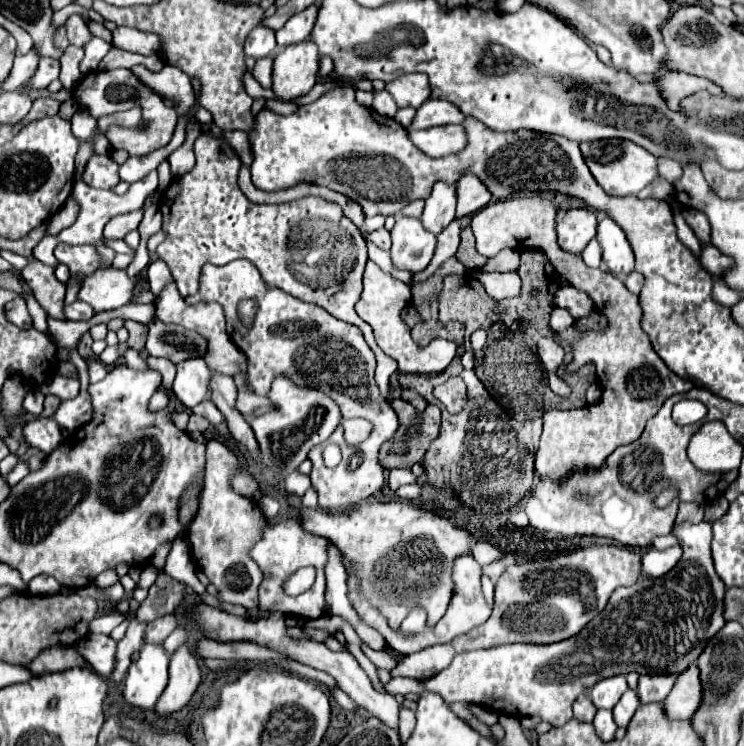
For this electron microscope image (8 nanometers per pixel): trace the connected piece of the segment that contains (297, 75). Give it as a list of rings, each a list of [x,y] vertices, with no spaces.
[[[311,40],[279,50],[273,62],[273,94],[279,102],[305,96],[317,82],[319,54]]]

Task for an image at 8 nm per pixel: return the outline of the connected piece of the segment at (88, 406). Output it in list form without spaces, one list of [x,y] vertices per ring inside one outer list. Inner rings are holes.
[[[89,374],[87,376],[79,376],[81,380],[81,392],[77,398],[73,400],[65,400],[61,402],[59,410],[55,412],[55,422],[59,422],[61,428],[73,432],[77,428],[81,428],[83,424],[87,424],[93,416],[93,404],[91,404],[91,396],[87,392],[89,386]]]

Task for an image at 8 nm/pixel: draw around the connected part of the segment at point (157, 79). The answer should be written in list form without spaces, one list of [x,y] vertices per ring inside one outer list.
[[[133,66],[131,72],[149,88],[153,88],[157,94],[161,94],[167,100],[177,102],[177,114],[187,112],[193,106],[193,88],[189,82],[189,76],[179,70],[177,66],[165,66],[157,74],[149,74],[149,70],[141,66]]]

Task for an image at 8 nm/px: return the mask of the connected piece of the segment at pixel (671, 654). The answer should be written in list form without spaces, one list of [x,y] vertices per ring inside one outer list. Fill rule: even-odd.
[[[683,522],[673,530],[673,534],[683,542],[683,558],[681,564],[677,564],[669,574],[661,578],[645,578],[637,580],[633,586],[621,586],[617,588],[605,610],[597,614],[589,626],[581,630],[579,636],[573,636],[569,640],[561,640],[557,644],[505,644],[497,648],[487,650],[473,650],[457,654],[455,660],[441,670],[439,674],[427,678],[427,680],[415,680],[415,678],[395,677],[387,684],[383,684],[383,690],[397,696],[406,696],[409,693],[421,694],[421,692],[433,692],[439,694],[447,704],[451,702],[467,702],[467,704],[481,704],[491,708],[497,714],[513,714],[513,716],[539,716],[541,720],[549,722],[551,726],[563,726],[567,720],[571,720],[571,704],[577,700],[579,694],[593,688],[595,682],[627,674],[627,672],[641,672],[641,674],[671,674],[677,672],[679,678],[675,686],[669,692],[669,698],[665,698],[663,712],[671,720],[689,720],[693,716],[693,710],[697,710],[701,702],[701,684],[699,684],[699,670],[695,662],[709,642],[713,634],[717,634],[725,626],[723,618],[723,596],[725,596],[725,584],[717,578],[713,570],[711,560],[711,524],[709,522]],[[591,638],[599,638],[599,646],[591,646]]]

